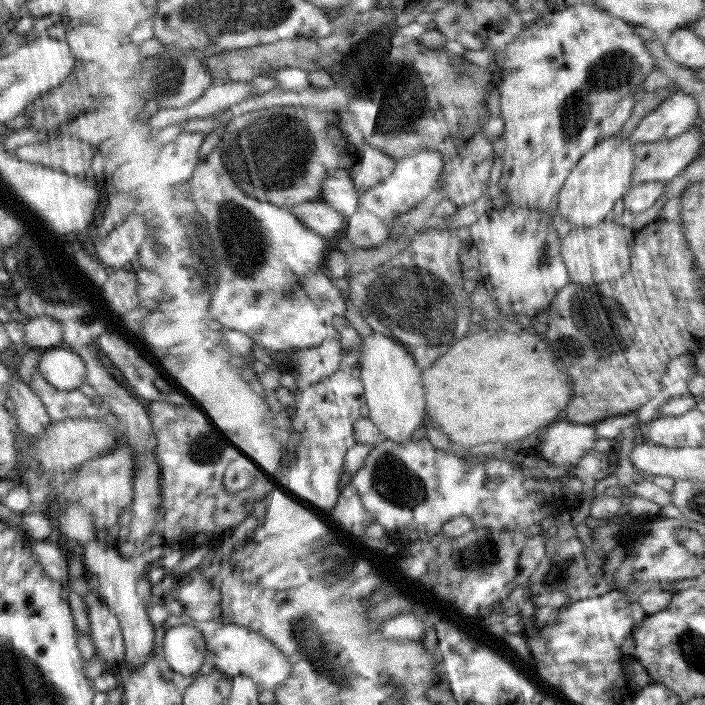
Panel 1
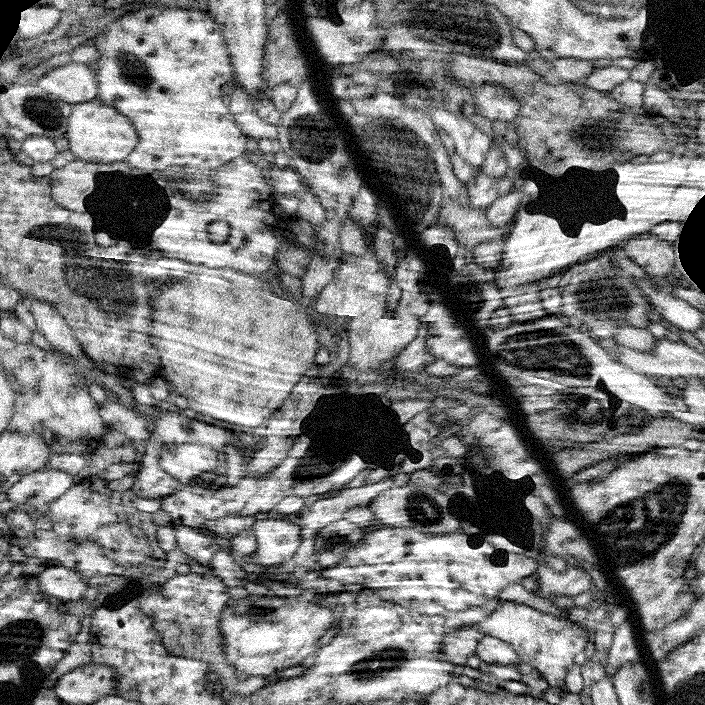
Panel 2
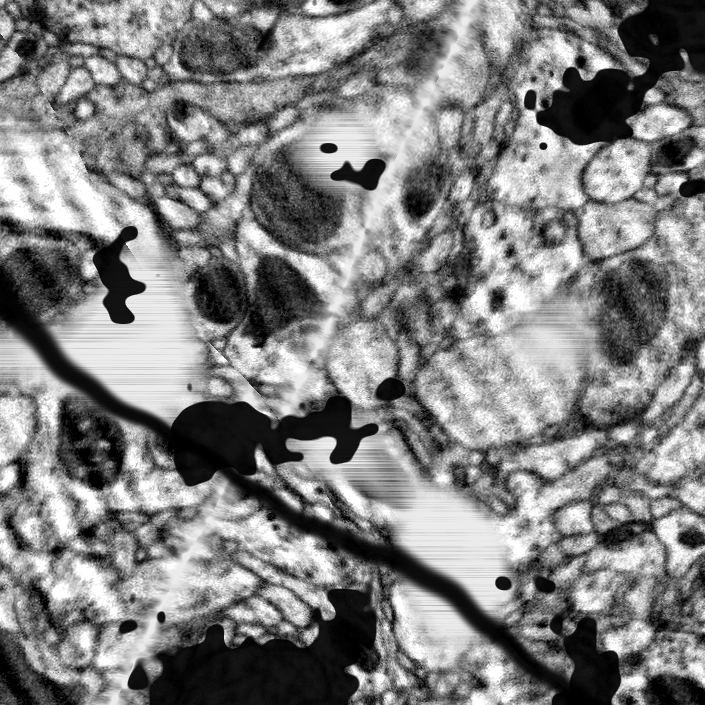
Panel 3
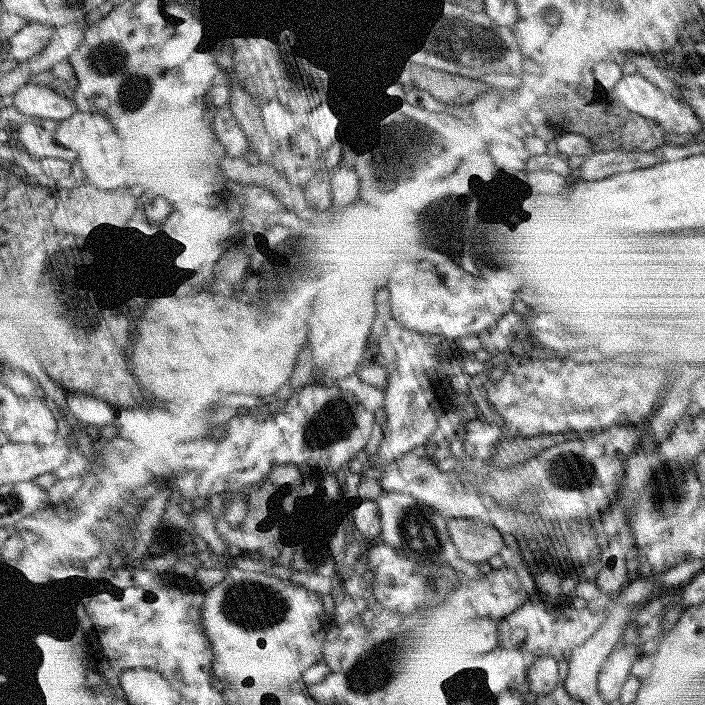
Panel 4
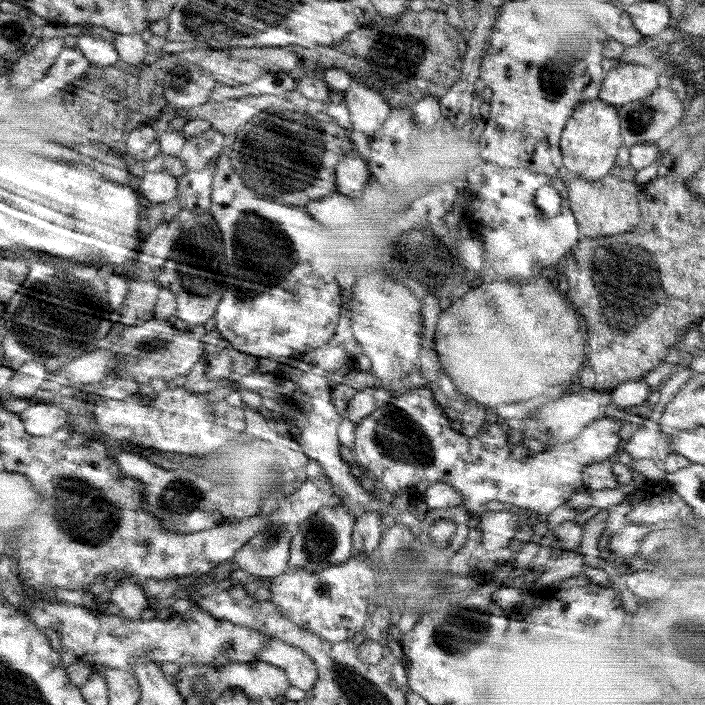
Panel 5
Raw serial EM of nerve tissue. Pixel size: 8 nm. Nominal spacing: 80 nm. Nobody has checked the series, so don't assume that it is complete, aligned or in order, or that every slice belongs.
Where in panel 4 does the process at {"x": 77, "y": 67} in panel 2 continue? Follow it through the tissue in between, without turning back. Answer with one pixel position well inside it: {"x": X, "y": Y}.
{"x": 38, "y": 101}

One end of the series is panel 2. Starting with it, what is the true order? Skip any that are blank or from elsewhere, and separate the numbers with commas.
2, 3, 5, 4, 1

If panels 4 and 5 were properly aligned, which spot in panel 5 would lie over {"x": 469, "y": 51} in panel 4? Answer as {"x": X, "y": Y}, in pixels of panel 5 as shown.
{"x": 225, "y": 21}

